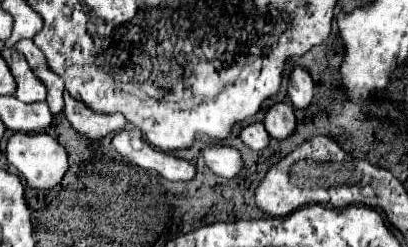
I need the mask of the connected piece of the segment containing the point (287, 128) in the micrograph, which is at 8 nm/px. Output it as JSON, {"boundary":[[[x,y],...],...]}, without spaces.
{"boundary":[[[277,103],[273,105],[267,115],[265,115],[265,129],[267,133],[277,139],[277,141],[283,141],[283,139],[289,139],[293,133],[295,133],[295,125],[297,125],[297,117],[295,117],[295,111],[293,107],[285,105],[285,103]]]}

